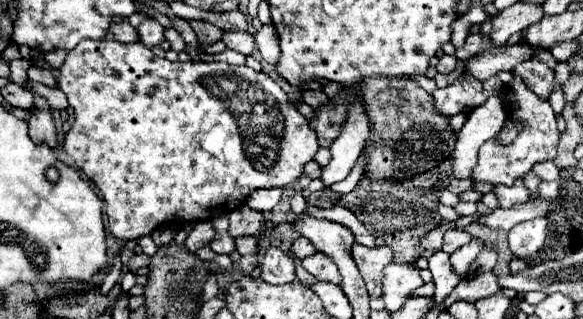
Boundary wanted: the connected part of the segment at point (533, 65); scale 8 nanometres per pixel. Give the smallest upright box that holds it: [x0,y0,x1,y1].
[512,58,558,100]

